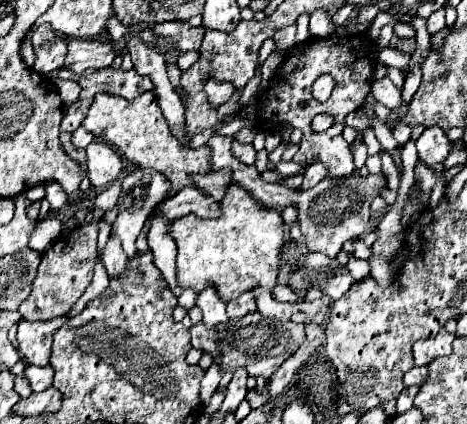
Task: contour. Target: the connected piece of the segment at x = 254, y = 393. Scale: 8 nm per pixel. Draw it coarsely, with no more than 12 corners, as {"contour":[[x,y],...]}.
{"contour":[[269,382],[261,392],[257,388],[247,392],[251,408],[259,408],[269,400]]}

